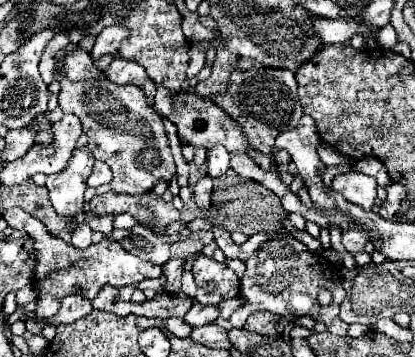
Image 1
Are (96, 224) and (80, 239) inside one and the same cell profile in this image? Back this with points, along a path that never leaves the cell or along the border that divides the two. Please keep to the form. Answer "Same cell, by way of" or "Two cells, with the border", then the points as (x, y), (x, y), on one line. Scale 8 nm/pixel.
Two cells, with the border (73, 227), (86, 222), (93, 232)

